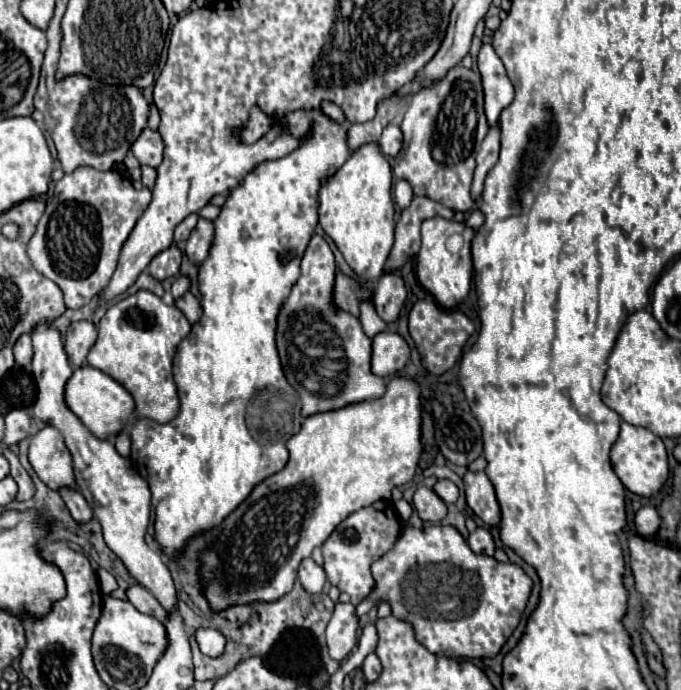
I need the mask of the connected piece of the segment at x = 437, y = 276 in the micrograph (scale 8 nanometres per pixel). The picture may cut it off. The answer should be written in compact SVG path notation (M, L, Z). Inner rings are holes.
M441 216L429 218L423 222L421 226L421 250L417 254L417 278L423 284L423 288L427 288L435 300L441 306L457 306L471 288L471 240L475 236L475 230L469 228L465 222L455 222L455 220L447 220ZM459 234L463 238L463 246L457 252L451 252L447 248L447 240L449 236Z

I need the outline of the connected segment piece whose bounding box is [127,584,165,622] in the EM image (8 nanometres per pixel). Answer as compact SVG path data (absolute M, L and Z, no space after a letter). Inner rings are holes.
M133 584L127 588L127 600L143 614L149 614L153 618L159 618L161 622L165 620L165 610L161 608L161 604L157 604L157 600L153 598L153 594L149 590L145 590L139 584Z

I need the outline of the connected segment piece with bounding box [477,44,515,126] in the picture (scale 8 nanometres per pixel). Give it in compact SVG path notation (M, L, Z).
M483 44L477 56L477 66L481 74L483 94L485 94L485 116L489 126L495 126L503 108L513 102L513 84L505 72L505 66L491 44Z

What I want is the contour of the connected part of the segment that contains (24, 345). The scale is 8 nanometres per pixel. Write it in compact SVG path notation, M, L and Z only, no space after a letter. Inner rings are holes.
M21 334L19 340L13 346L13 354L15 354L15 364L17 366L29 366L31 358L33 358L33 348L31 348L31 336L29 334Z

